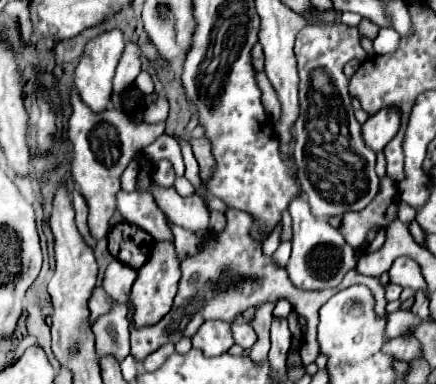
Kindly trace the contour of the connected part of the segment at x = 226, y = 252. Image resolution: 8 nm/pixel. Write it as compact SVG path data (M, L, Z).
M229 208L225 212L225 228L221 232L211 232L203 244L201 250L195 256L185 258L180 264L181 278L179 290L173 300L171 312L163 316L157 324L151 326L135 326L131 322L131 310L129 310L129 330L131 330L131 356L137 362L143 362L149 354L159 350L165 344L177 344L181 338L193 338L193 334L199 330L199 326L205 320L223 320L233 322L239 318L247 308L257 308L267 302L277 302L279 298L287 298L293 306L293 310L307 320L307 334L303 336L303 348L301 348L301 360L305 366L313 364L319 356L319 344L317 344L317 324L319 324L319 308L339 290L353 286L353 284L365 284L371 288L375 296L375 312L379 316L385 314L385 284L377 276L363 276L357 272L357 268L349 270L347 276L341 280L337 288L327 290L301 290L291 284L285 266L273 264L271 256L263 254L263 242L255 240L251 236L251 226L255 224L255 218L249 212L233 210Z

